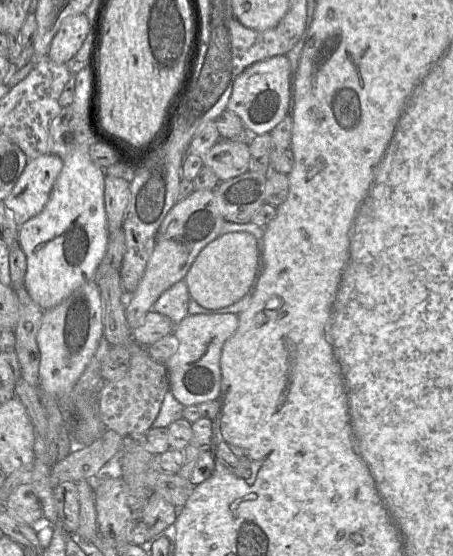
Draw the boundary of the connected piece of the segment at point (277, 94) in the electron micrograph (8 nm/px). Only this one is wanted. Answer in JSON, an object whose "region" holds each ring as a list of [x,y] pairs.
{"region":[[[276,55],[244,69],[233,82],[227,109],[240,117],[252,135],[270,133],[287,114],[291,115],[291,70],[287,56]]]}

